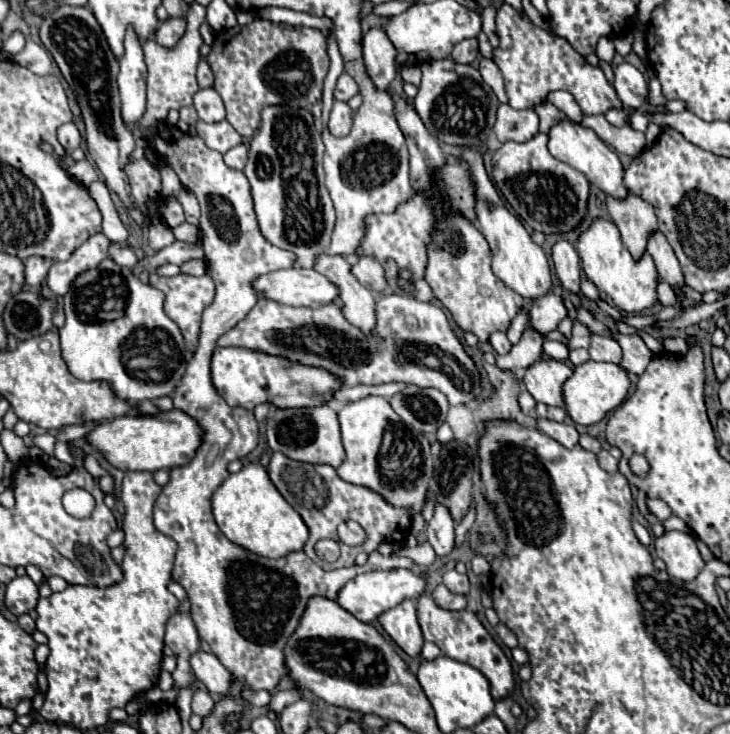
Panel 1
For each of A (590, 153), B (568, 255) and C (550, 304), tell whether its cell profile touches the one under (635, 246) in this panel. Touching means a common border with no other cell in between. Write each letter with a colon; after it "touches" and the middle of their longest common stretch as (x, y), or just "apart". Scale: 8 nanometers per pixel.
A: touches (617, 197)
B: apart
C: apart

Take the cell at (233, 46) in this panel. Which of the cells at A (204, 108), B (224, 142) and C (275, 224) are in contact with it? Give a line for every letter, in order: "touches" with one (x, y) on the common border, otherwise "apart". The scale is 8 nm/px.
A: touches (222, 100)
B: touches (234, 128)
C: touches (276, 105)

